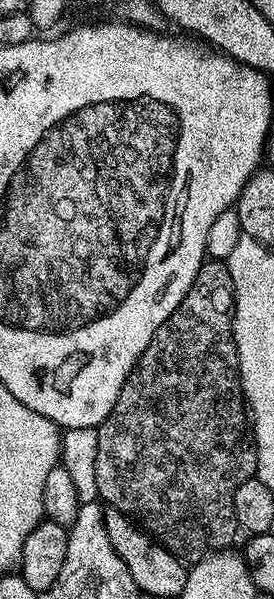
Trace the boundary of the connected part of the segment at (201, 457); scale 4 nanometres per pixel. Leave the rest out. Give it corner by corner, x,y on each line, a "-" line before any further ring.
219,259
204,260
203,266
197,271
185,299
157,327
149,347
140,355
139,362
125,379
121,387
121,395
117,395
117,403
113,411
101,424
97,426
97,451
96,451
96,481
98,500
104,506
121,511
131,518
145,533
150,533
160,545
164,545
174,557
184,563
200,561
208,553
217,553
228,548
227,545
237,534
235,516
233,515
233,495
237,495
237,487
251,477
256,476
255,442
253,430
249,424
247,406
243,400
243,388
239,382
239,352
235,346
235,330
233,328
233,314
235,312
235,288
233,279
229,275
226,264

